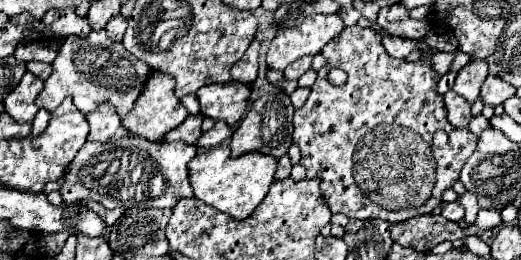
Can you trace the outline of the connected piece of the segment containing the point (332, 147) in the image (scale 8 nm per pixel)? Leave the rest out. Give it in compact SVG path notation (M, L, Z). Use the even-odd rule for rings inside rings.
M352 25L328 41L322 55L328 59L328 65L318 71L310 97L304 107L294 113L294 143L300 145L300 163L306 167L308 177L322 179L320 189L332 213L344 213L352 219L384 219L392 225L432 213L442 203L444 191L458 181L460 169L474 153L478 137L468 127L458 129L446 119L444 97L436 91L442 75L432 69L430 53L422 53L418 63L392 59L382 45L380 33ZM330 69L342 69L348 75L342 87L328 81ZM380 125L400 125L400 129L412 129L412 133L420 133L428 145L432 145L436 131L448 133L448 145L444 149L432 149L432 161L436 161L436 185L432 185L432 197L428 197L420 209L408 209L408 213L388 213L388 209L380 209L376 201L368 201L368 193L356 185L356 145L364 141L364 133L372 133L372 129L380 129Z

